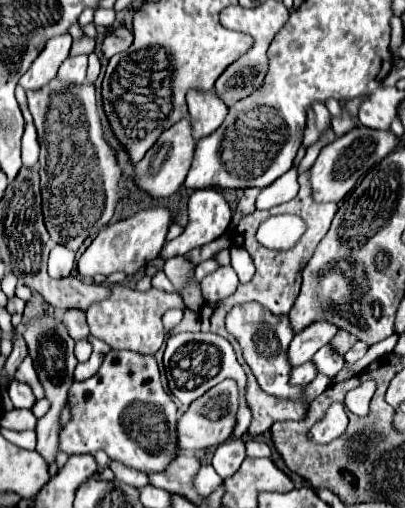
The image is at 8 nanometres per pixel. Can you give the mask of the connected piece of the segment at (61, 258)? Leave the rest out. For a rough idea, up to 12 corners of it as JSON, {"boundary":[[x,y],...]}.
{"boundary":[[64,246],[50,252],[52,278],[68,278],[74,254]]}

